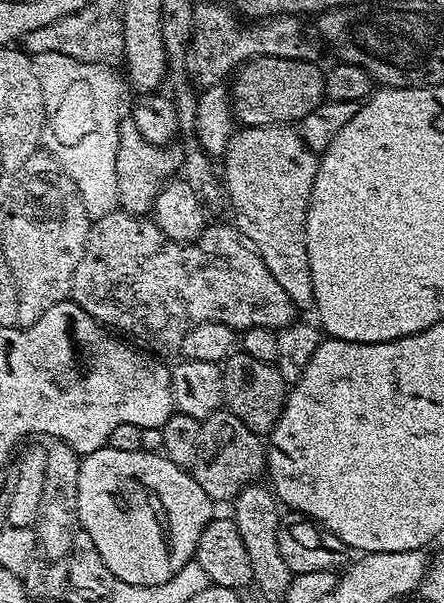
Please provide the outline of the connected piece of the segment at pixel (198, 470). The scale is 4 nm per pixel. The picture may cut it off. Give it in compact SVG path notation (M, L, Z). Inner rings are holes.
M225 407L205 417L200 422L200 439L192 466L192 476L196 483L200 483L204 495L208 495L215 503L230 503L245 485L257 482L261 478L258 476L267 472L267 446L262 445L262 441L263 438L259 434L253 433Z

